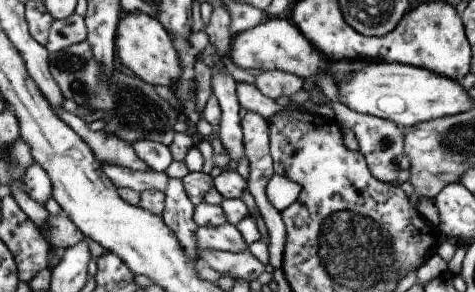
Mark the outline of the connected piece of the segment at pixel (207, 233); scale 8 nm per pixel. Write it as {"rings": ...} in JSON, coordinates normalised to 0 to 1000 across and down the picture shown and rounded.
{"rings":[[[476,764],[461,777],[415,777],[408,798],[413,825],[413,873],[421,884],[421,866],[442,853],[442,860],[463,860],[482,866],[503,866],[520,853],[520,836],[509,822],[505,798],[495,774]]]}

